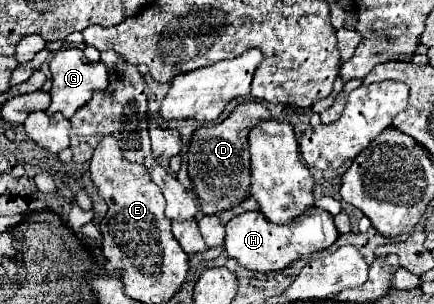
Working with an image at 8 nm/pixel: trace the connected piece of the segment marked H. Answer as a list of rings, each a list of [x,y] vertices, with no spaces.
[[[313,207],[311,213],[305,213],[287,225],[275,225],[267,221],[259,211],[245,211],[233,217],[225,225],[225,229],[227,229],[227,235],[225,235],[227,255],[235,259],[241,267],[253,269],[253,271],[281,271],[299,257],[309,257],[313,253],[319,253],[331,247],[339,237],[333,217],[327,211],[317,207]]]

